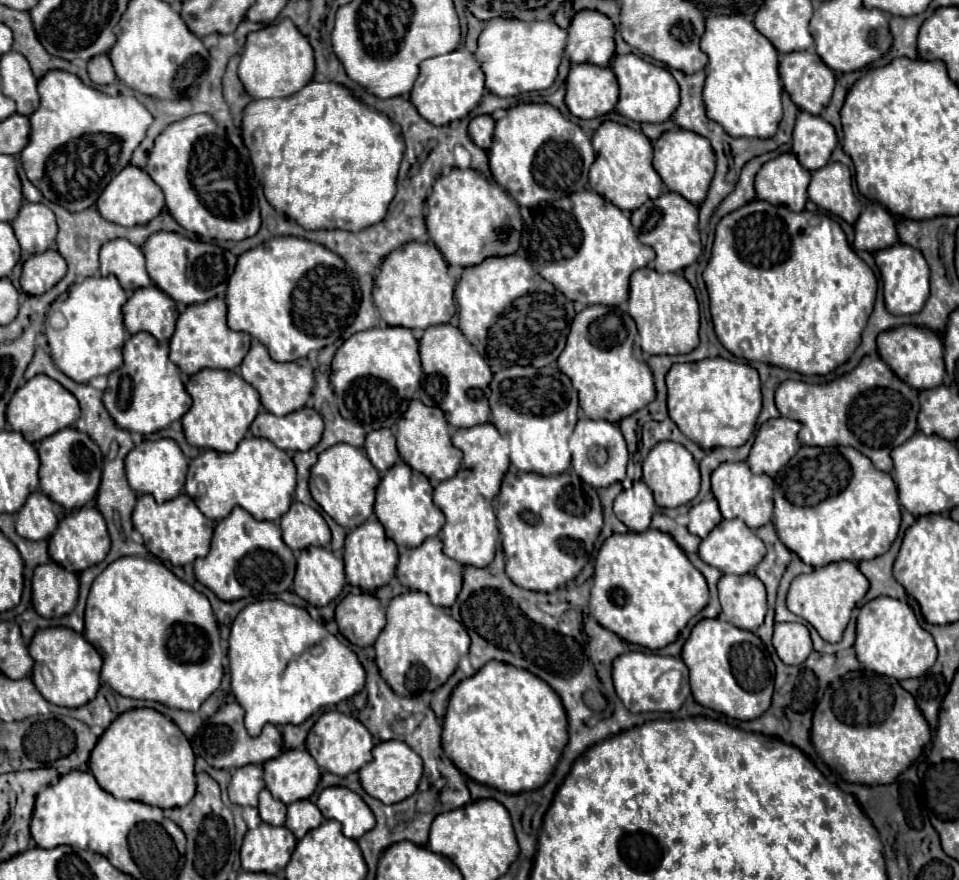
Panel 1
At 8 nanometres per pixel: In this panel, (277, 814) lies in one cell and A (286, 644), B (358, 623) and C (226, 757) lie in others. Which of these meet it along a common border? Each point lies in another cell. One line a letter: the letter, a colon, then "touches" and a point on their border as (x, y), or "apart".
A: apart
B: apart
C: apart

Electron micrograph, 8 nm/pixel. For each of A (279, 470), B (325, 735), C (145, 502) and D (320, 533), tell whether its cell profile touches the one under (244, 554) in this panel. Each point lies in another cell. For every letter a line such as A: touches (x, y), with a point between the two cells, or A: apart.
A: touches (248, 512)
B: apart
C: touches (209, 545)
D: touches (283, 540)

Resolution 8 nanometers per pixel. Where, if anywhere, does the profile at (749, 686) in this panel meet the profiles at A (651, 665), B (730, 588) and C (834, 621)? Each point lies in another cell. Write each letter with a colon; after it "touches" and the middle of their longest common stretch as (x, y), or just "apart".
A: touches (688, 672)
B: touches (737, 626)
C: apart

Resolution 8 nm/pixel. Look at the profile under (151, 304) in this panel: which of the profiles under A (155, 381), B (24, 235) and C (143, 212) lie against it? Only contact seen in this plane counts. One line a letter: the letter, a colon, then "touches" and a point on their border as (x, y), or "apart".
A: touches (150, 334)
B: apart
C: apart

